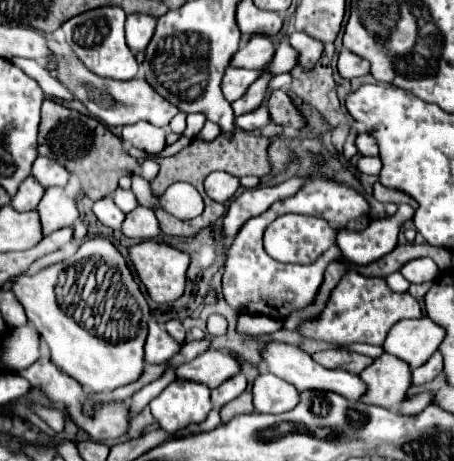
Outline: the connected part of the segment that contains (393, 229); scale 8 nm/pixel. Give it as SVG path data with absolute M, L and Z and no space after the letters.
M408 204L398 206L398 212L390 218L372 220L370 226L362 232L340 232L338 246L348 260L354 264L370 264L384 254L392 252L398 244L398 232L406 220L414 216L414 210Z

